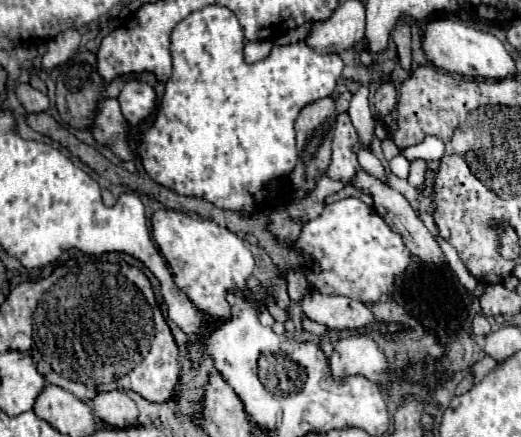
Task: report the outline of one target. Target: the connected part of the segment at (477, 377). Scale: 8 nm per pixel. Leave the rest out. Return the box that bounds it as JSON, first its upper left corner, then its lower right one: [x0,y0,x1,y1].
[472,357,496,383]

